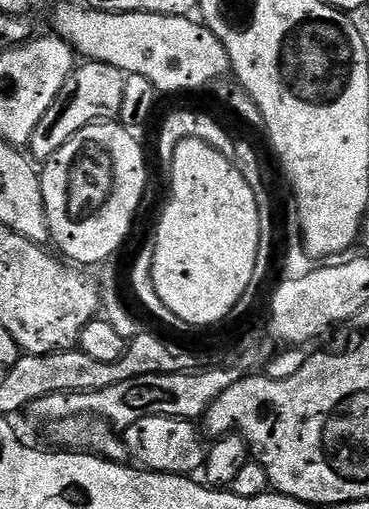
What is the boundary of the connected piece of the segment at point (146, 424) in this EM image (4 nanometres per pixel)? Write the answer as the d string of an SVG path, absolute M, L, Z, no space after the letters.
M149 415L145 419L137 419L137 423L128 425L122 430L121 436L127 448L128 458L144 470L152 473L195 475L203 468L205 441L194 420Z

